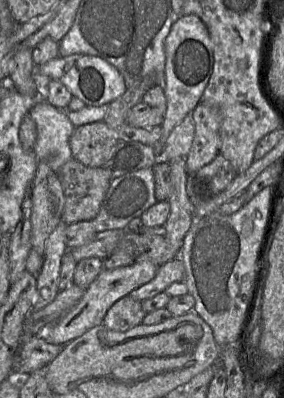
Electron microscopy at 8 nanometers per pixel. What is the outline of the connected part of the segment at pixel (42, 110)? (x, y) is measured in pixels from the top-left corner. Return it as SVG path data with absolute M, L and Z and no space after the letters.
M42 99L31 109L29 115L37 130L33 151L39 161L46 162L57 174L72 158L69 141L75 126L63 110Z

